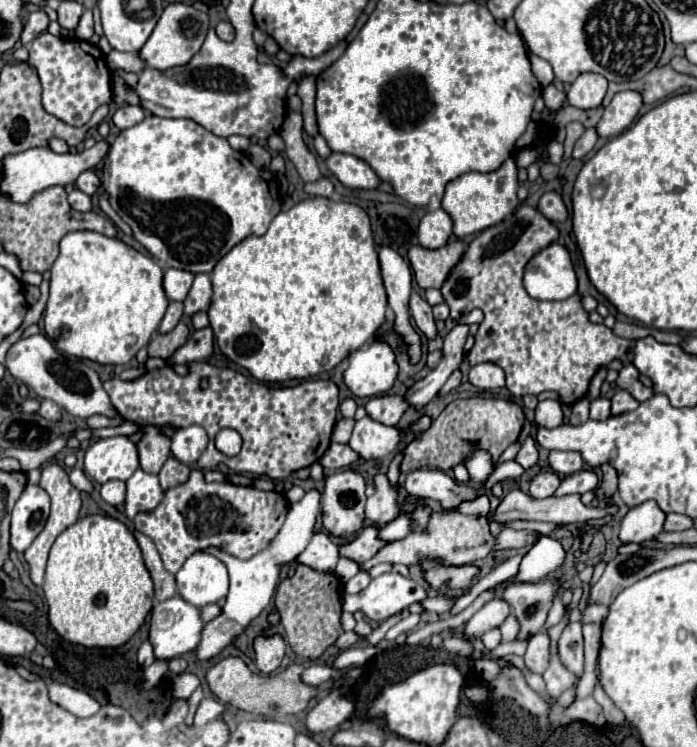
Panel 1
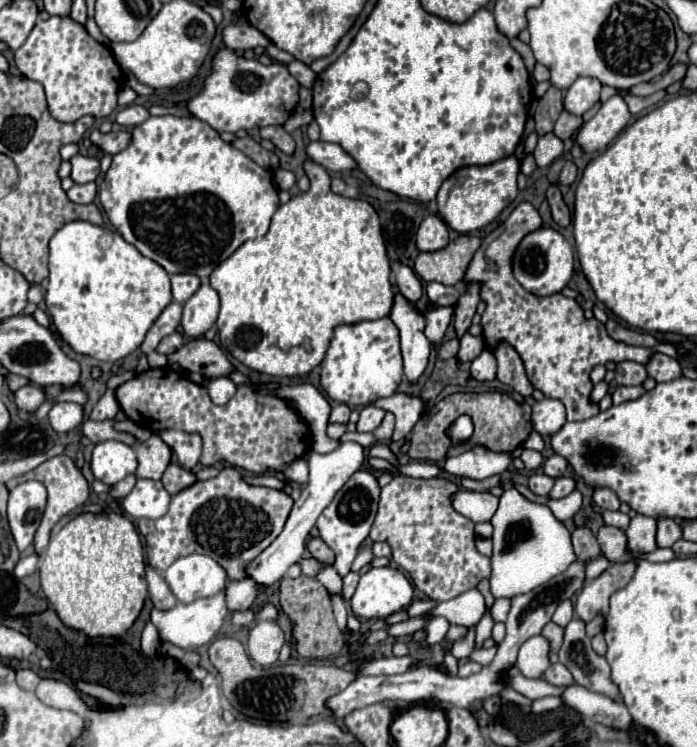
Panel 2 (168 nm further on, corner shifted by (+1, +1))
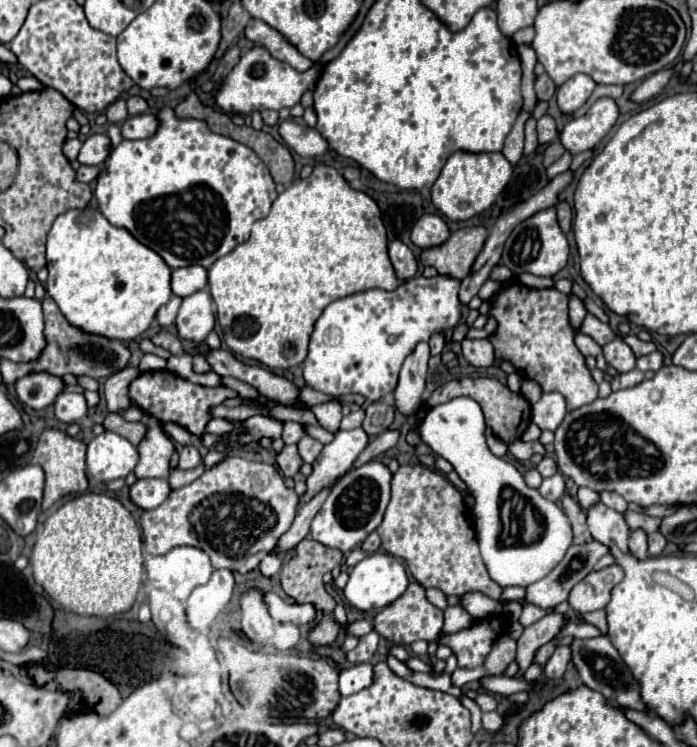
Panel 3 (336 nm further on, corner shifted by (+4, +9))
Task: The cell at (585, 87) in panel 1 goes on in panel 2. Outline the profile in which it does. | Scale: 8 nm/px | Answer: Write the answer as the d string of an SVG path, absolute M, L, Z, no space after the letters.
M578 77L566 91L564 109L572 115L584 115L600 99L602 83L592 77Z

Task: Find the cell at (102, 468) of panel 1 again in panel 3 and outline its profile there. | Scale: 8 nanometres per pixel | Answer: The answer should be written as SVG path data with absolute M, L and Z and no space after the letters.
M103 431L87 445L87 471L99 481L127 477L137 465L137 449L117 433Z

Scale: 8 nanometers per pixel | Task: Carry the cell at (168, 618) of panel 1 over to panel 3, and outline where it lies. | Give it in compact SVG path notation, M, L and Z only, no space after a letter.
M217 569L209 583L193 589L187 599L187 623L191 629L203 631L209 629L211 623L217 619L221 609L231 601L233 593L233 573L227 569Z

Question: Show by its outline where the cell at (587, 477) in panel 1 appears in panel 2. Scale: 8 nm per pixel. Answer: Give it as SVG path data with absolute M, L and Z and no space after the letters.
M565 476L558 477L555 480L554 487L552 487L552 491L548 493L548 497L550 499L562 499L562 497L570 495L574 491L574 487L576 487L574 479Z

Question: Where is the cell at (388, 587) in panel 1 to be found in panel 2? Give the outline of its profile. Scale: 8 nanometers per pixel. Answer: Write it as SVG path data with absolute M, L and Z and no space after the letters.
M372 567L360 577L350 607L356 617L386 619L392 613L406 609L412 601L412 593L410 581L398 569Z

